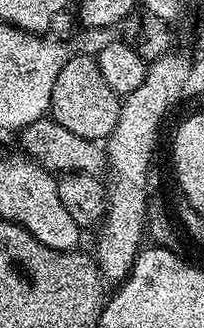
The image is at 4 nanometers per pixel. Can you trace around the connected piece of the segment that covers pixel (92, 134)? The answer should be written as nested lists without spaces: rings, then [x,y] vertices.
[[[79,51],[61,67],[61,75],[51,84],[49,117],[61,123],[65,131],[81,135],[81,139],[102,142],[117,127],[120,104],[120,94],[115,93],[105,81],[105,75],[101,75],[98,60],[90,53]]]

